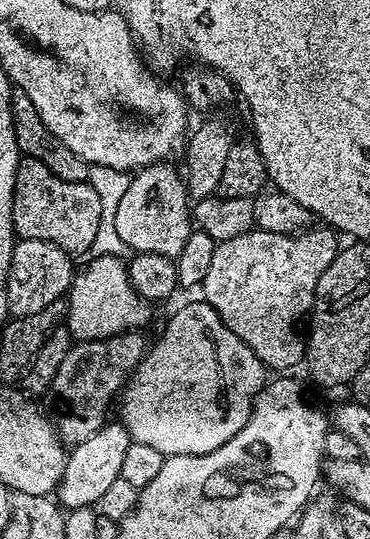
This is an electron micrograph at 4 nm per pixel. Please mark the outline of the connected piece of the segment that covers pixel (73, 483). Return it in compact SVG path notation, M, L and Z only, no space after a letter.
M108 421L101 429L97 429L97 433L93 433L93 437L88 437L86 441L70 448L67 451L65 471L61 473L57 488L59 506L67 511L95 507L103 494L113 486L113 481L120 478L122 459L125 458L125 452L132 441L122 423Z

